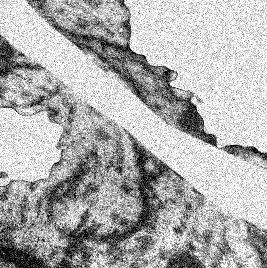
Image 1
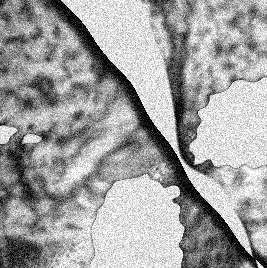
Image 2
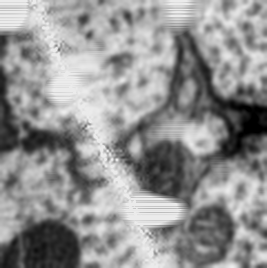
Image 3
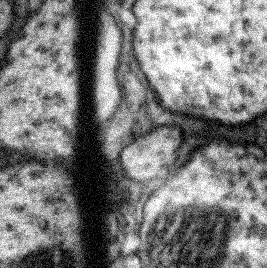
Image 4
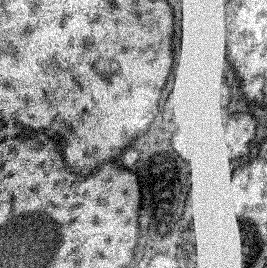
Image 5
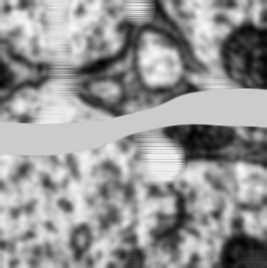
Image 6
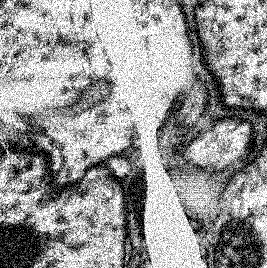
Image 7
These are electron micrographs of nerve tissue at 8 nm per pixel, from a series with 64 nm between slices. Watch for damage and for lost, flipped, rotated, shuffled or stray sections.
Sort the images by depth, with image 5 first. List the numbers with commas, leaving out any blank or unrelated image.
5, 3, 7, 1, 6, 2, 4

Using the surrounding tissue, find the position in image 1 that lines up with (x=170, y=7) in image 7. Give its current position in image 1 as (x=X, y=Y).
(x=32, y=74)

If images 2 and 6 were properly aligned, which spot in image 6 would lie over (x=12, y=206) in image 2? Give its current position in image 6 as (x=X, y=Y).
(x=187, y=251)

